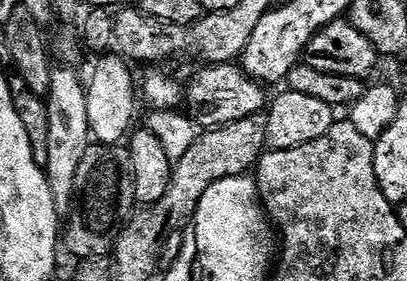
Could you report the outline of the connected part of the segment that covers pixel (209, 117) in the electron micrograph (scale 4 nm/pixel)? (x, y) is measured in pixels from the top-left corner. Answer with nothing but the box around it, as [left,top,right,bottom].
[184,63,268,128]

